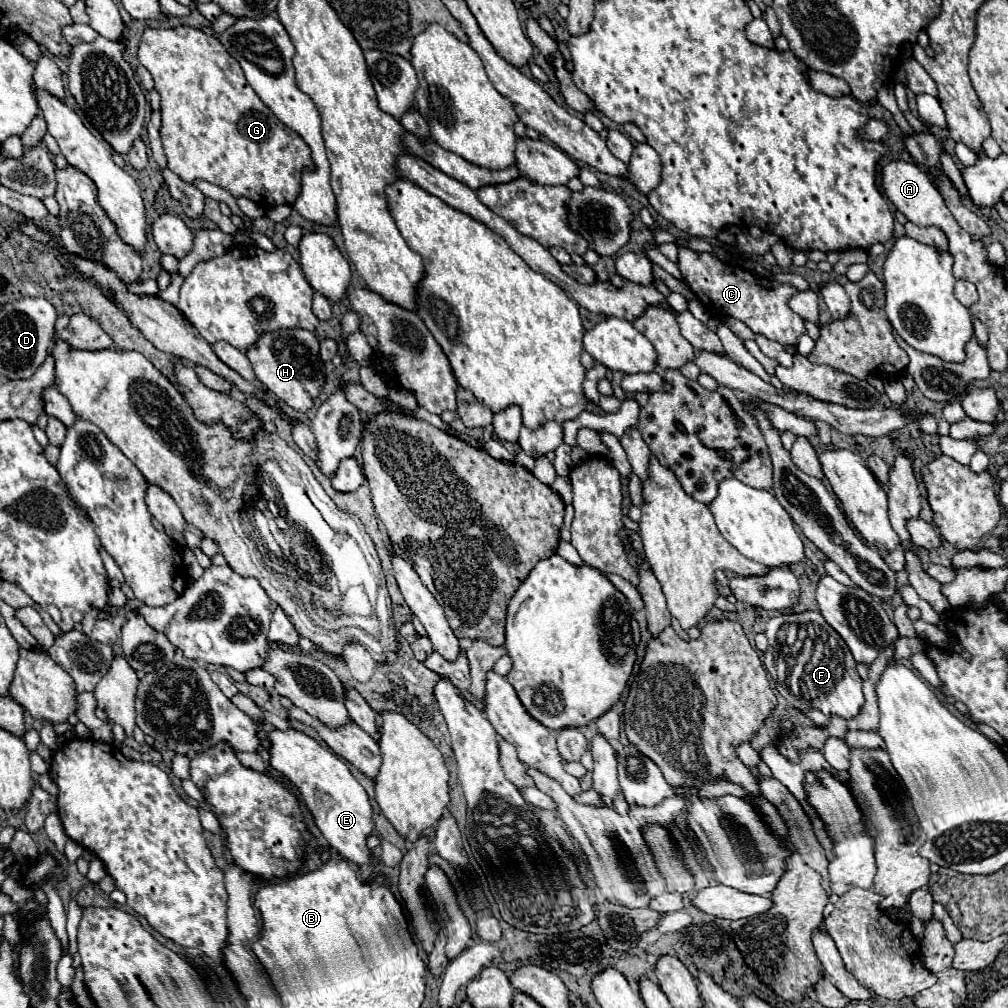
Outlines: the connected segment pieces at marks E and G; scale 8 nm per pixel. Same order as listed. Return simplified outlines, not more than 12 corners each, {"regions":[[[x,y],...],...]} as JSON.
{"regions":[[[274,730],[270,766],[302,792],[330,848],[374,864],[366,790],[332,750]],[[146,28],[168,168],[264,212],[310,148],[216,38]]]}

